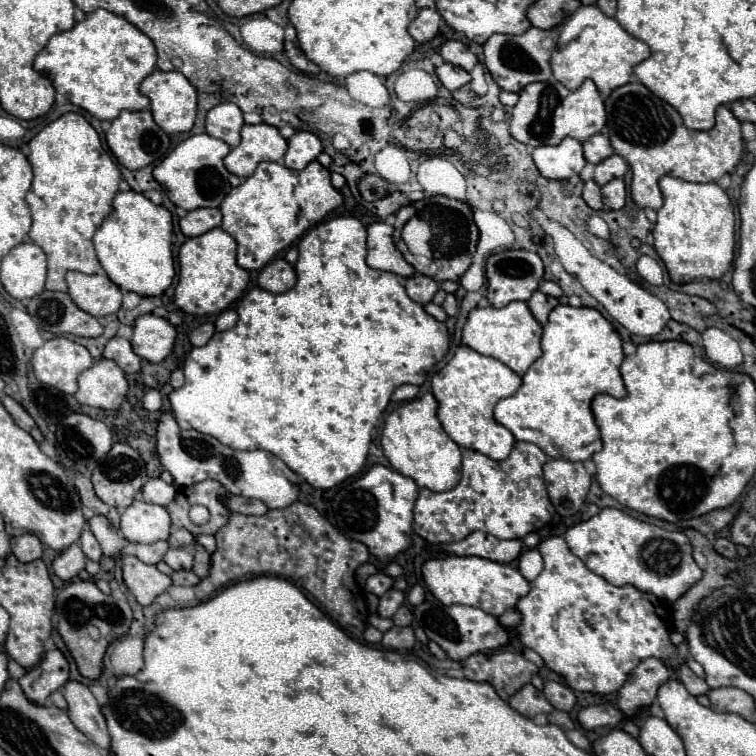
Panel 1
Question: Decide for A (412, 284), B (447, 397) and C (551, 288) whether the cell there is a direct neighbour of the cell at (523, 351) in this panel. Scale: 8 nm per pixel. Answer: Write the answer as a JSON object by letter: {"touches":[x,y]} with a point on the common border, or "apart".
{"A":"apart","B":{"touches":[493,358]},"C":"apart"}

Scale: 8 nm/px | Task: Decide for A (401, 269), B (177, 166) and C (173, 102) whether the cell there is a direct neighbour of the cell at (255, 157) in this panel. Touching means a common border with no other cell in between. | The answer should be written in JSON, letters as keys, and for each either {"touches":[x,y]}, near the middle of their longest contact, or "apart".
{"A":"apart","B":{"touches":[224,164]},"C":"apart"}

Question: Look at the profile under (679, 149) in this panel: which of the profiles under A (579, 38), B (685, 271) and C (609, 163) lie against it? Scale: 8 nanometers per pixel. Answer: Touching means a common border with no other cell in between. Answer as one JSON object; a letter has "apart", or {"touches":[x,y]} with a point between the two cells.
{"A":{"touches":[619,86]},"B":{"touches":[677,178]},"C":{"touches":[625,160]}}

